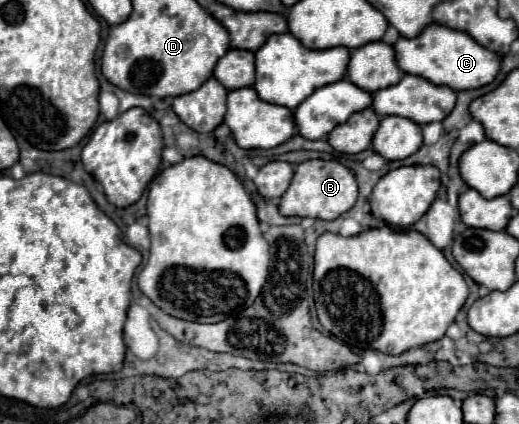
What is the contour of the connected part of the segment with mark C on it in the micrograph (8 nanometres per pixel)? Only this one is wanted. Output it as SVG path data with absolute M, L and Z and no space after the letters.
M430 23L418 37L400 37L394 43L394 53L398 55L398 67L404 73L422 75L424 79L430 79L430 83L446 85L454 91L478 89L482 85L488 85L494 81L500 69L500 57L496 53L474 43L470 35L450 29L442 23Z

